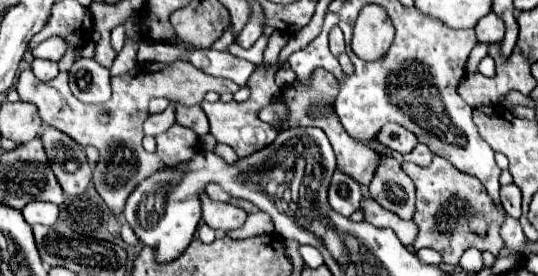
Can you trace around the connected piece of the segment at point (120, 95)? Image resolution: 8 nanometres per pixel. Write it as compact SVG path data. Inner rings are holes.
M173 61L173 63L137 63L129 73L121 77L113 77L113 95L107 103L101 105L87 105L81 103L69 89L69 75L61 73L51 81L39 81L31 69L23 69L17 77L17 93L21 101L35 103L39 109L39 117L43 123L57 127L59 131L77 139L79 145L93 145L101 151L101 159L93 171L93 185L111 207L113 213L121 213L127 195L143 181L147 175L163 167L163 161L147 153L141 147L143 141L143 121L149 115L147 103L153 97L167 97L175 99L181 105L197 105L209 91L221 93L235 93L239 89L237 83L231 79L217 79L199 69L195 69L187 61Z

